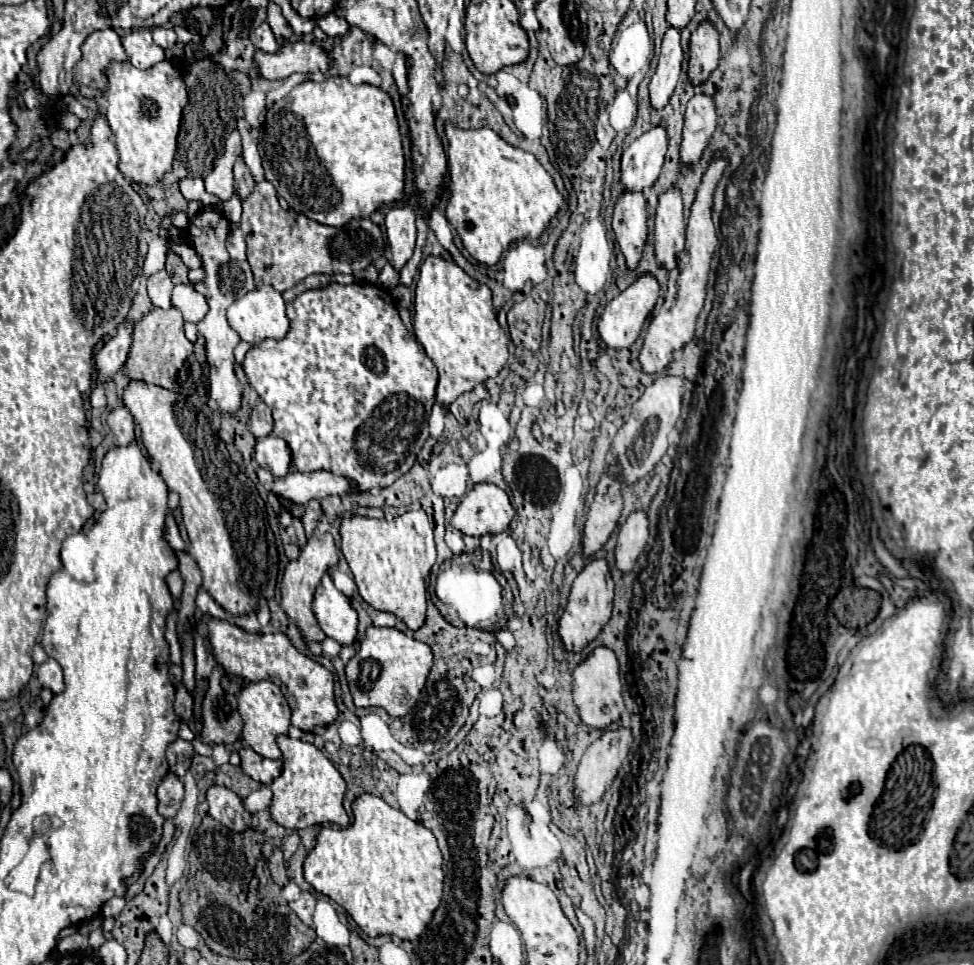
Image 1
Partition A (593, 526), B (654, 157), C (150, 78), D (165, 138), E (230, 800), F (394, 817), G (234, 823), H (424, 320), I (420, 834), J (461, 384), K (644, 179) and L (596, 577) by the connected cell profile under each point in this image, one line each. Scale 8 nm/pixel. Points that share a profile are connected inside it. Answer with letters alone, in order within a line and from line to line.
A
B K
C D
E G
F I
H J
L

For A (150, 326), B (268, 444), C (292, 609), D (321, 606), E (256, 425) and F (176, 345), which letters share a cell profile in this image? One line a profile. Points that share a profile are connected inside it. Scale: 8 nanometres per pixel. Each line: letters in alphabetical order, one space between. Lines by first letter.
A F
B
C
D
E

